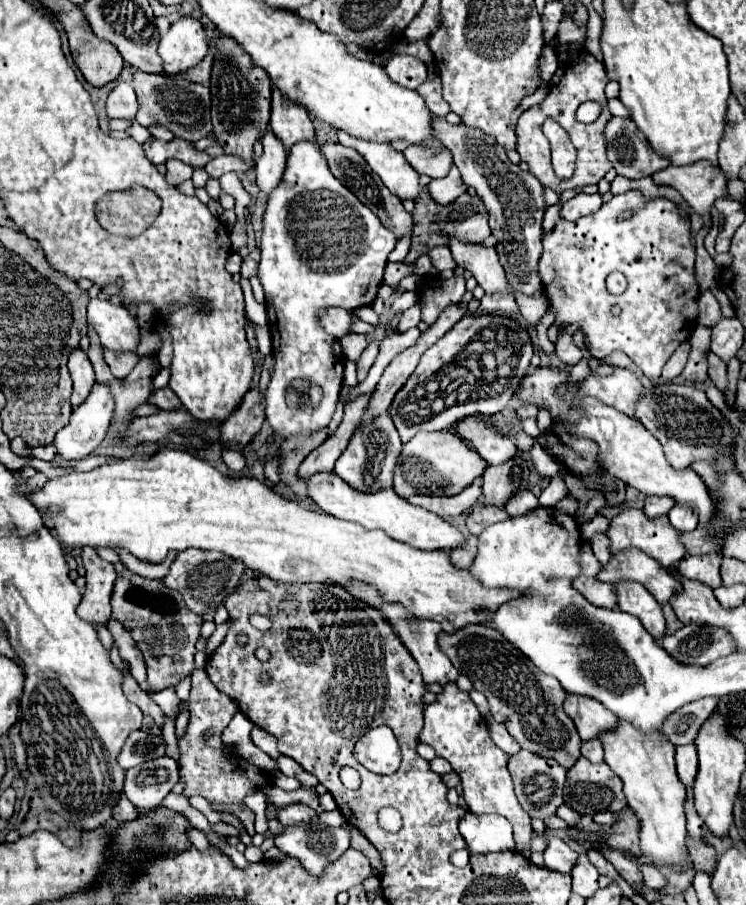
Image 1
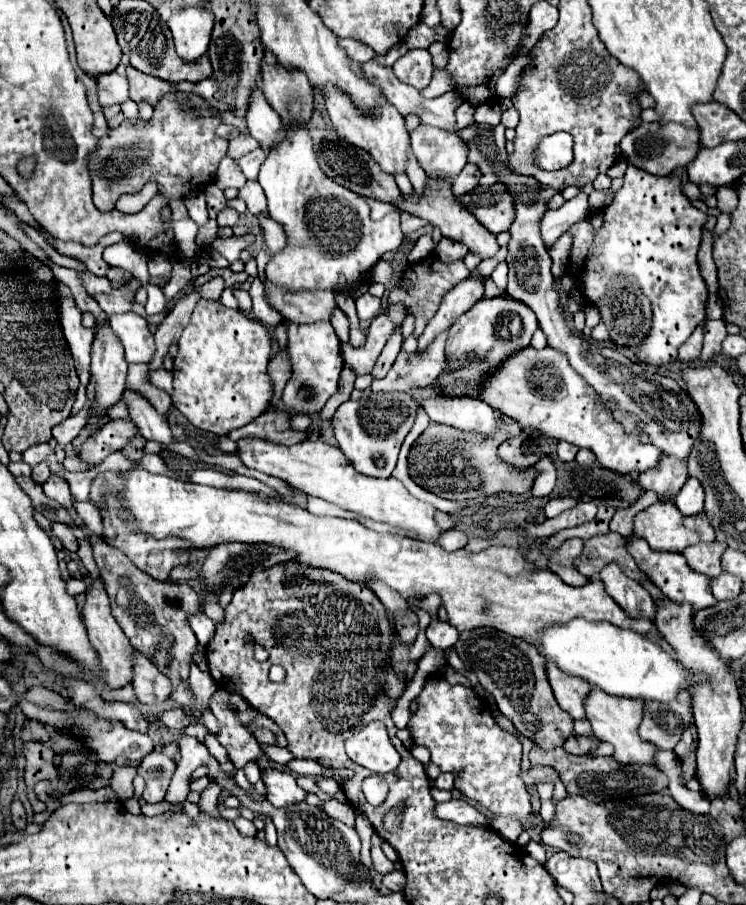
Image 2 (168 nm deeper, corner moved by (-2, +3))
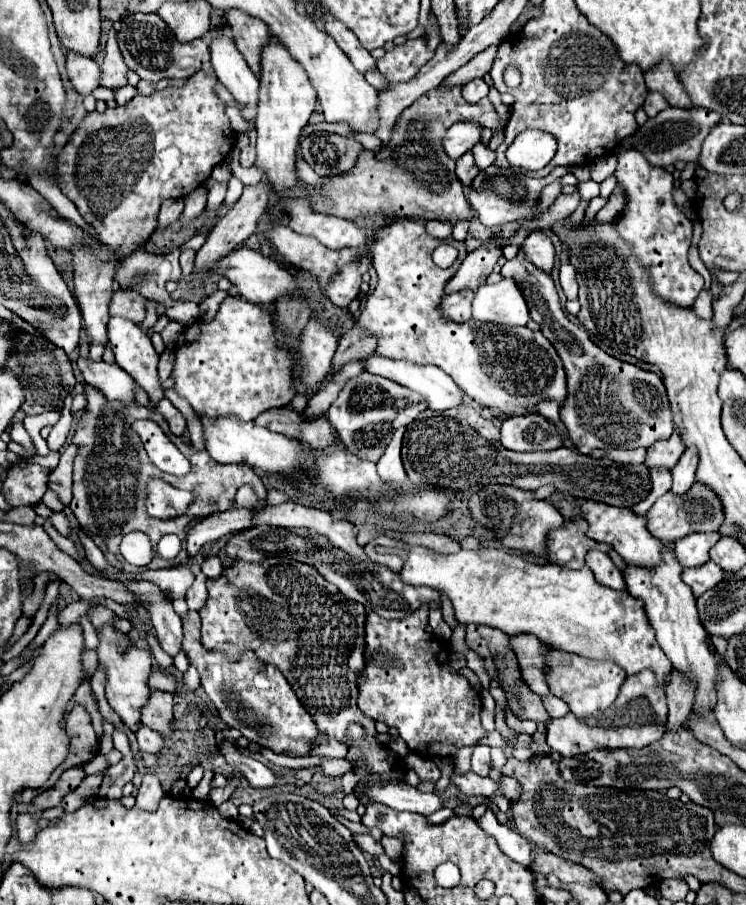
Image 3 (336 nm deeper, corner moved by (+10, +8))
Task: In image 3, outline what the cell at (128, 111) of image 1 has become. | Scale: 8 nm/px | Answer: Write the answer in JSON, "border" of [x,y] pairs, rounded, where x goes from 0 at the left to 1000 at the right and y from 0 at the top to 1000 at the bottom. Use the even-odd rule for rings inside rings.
{"border":[[[91,56],[88,76],[91,76],[91,85],[94,85],[99,98],[110,107],[121,105],[126,98],[134,96],[137,78],[134,78],[134,72],[126,65],[110,63],[110,61],[102,61],[102,59]]]}

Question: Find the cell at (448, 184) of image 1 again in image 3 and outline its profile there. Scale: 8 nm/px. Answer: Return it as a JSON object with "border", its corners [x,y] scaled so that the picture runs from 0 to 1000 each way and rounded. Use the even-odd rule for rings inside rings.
{"border":[[[627,167],[622,173],[617,173],[617,176],[611,178],[611,196],[617,198],[619,204],[630,204],[638,193],[641,193],[641,187],[638,187],[638,182],[635,182],[635,173],[633,173],[633,169]]]}

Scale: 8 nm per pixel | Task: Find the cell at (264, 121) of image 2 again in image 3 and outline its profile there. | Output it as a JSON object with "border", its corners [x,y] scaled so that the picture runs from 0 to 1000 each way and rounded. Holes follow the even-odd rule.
{"border":[[[290,10],[284,14],[284,28],[282,28],[282,56],[284,56],[284,74],[290,78],[292,90],[311,103],[322,120],[330,125],[332,120],[343,120],[346,116],[346,101],[349,90],[338,83],[335,74],[330,72],[324,59],[319,56],[311,41],[300,39],[298,34],[290,34],[290,30],[298,30],[300,12]]]}

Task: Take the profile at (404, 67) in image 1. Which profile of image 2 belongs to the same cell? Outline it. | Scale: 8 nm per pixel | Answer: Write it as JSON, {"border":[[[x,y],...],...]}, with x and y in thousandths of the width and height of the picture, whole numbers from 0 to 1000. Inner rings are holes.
{"border":[[[547,55],[539,64],[534,64],[525,73],[531,86],[542,93],[555,95],[558,99],[566,99],[576,93],[582,73],[579,73],[579,62],[574,55]]]}

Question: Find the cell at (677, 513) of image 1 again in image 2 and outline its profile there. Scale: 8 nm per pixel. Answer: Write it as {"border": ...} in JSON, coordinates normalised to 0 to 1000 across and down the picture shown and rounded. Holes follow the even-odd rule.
{"border":[[[925,526],[920,530],[920,535],[914,537],[914,541],[906,546],[903,550],[906,559],[912,561],[912,566],[917,570],[933,570],[944,564],[944,541],[936,528]]]}

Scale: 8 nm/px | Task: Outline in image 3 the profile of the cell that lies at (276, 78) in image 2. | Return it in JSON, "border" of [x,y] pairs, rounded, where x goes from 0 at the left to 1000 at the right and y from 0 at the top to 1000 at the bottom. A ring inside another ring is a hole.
{"border":[[[308,12],[308,14],[303,14],[303,19],[306,19],[306,25],[311,30],[314,45],[319,45],[322,59],[327,61],[338,81],[343,85],[349,85],[349,81],[351,81],[351,74],[349,74],[351,54],[365,43],[365,36],[359,34],[359,30],[354,25],[349,25],[349,21],[338,21],[335,17],[327,17],[324,12]]]}

